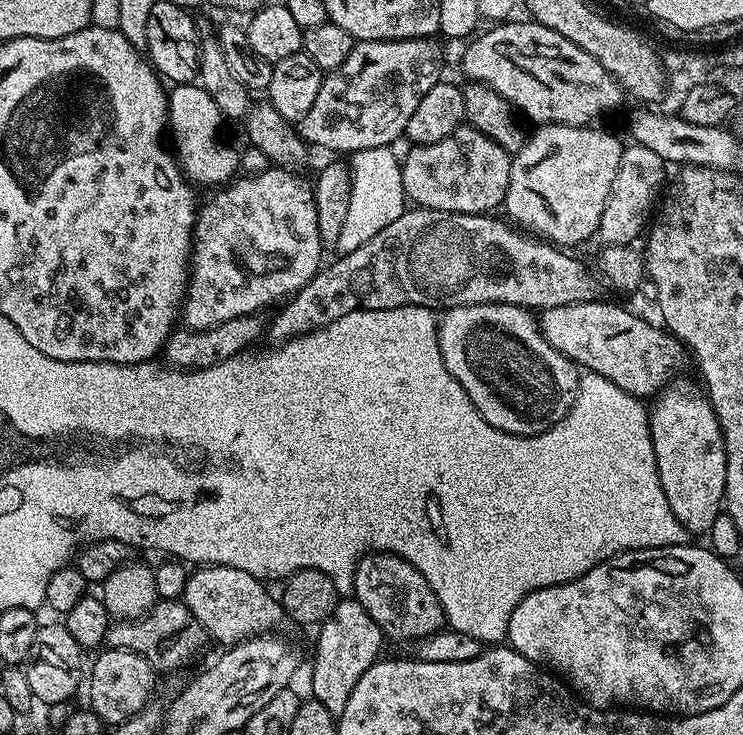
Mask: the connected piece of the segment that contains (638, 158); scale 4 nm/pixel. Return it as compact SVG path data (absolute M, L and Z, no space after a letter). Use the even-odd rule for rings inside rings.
M638 143L625 147L622 162L619 163L618 174L615 176L614 186L611 187L600 219L598 236L599 239L604 240L602 242L605 245L632 244L636 242L635 239L639 235L640 237L643 235L666 180L664 168L666 169L666 162L649 147Z

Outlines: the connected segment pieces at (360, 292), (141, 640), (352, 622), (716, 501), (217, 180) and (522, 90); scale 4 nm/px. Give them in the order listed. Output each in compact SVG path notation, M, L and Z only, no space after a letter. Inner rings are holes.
M419 206L409 207L398 218L394 218L394 222L377 227L375 231L373 231L376 233L374 233L365 244L358 245L349 256L340 256L333 264L325 263L320 271L316 273L316 277L310 282L306 282L306 286L302 286L302 290L298 290L291 299L279 309L281 312L278 313L273 320L270 320L266 328L267 339L272 339L272 342L293 340L295 336L305 336L307 332L317 332L320 328L330 326L330 322L338 322L338 318L342 318L351 312L358 312L361 308L365 308L366 310L390 310L391 308L401 308L402 306L416 304L419 308L447 310L457 308L458 306L470 306L471 304L513 304L519 308L543 310L553 308L554 306L570 306L571 304L581 304L587 300L597 299L597 277L595 275L592 277L591 274L588 273L588 268L582 261L575 260L572 256L567 256L567 254L564 253L567 251L565 251L563 247L521 234L519 231L509 227L503 219L501 219L502 221L495 220L494 217L495 215L492 214L458 214L457 212L434 210L433 208L422 208Z
M160 600L148 611L147 616L138 620L116 620L109 623L108 632L104 636L104 644L109 649L122 652L133 652L139 656L144 656L146 662L152 667L152 671L157 674L163 672L176 672L179 668L184 668L200 651L204 648L206 633L204 627L194 618L194 614L180 600Z
M344 598L337 603L334 614L319 625L316 636L316 657L312 660L311 699L322 702L326 710L334 717L339 717L358 686L358 678L370 670L370 666L381 659L380 647L386 644L386 637L378 622L366 614L366 610L354 598Z
M669 383L668 387L651 401L648 429L652 435L654 458L658 466L662 490L666 494L666 502L670 502L670 510L674 510L674 518L678 518L680 525L689 534L696 534L696 532L707 534L710 526L714 526L714 518L722 514L726 486L726 446L720 423L707 395L692 384L676 383Z
M195 83L175 85L169 93L168 128L174 138L174 154L185 177L196 186L222 186L239 171L239 151L218 140L222 117L214 100Z
M528 18L521 24L512 23L500 22L489 27L489 32L481 31L465 50L460 64L469 81L485 84L506 98L521 117L529 116L536 126L565 124L586 128L626 100L619 82L586 50L574 46L570 38L562 38L562 34Z

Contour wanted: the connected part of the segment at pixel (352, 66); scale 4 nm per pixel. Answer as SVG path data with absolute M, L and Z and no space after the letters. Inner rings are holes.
M429 38L361 40L353 43L350 54L346 54L346 62L342 62L339 70L325 75L314 106L310 106L310 110L298 122L302 139L309 145L317 144L328 152L345 154L395 145L395 140L404 136L406 122L410 122L410 114L414 114L418 102L422 102L424 95L441 79L439 42L441 43L439 39Z

